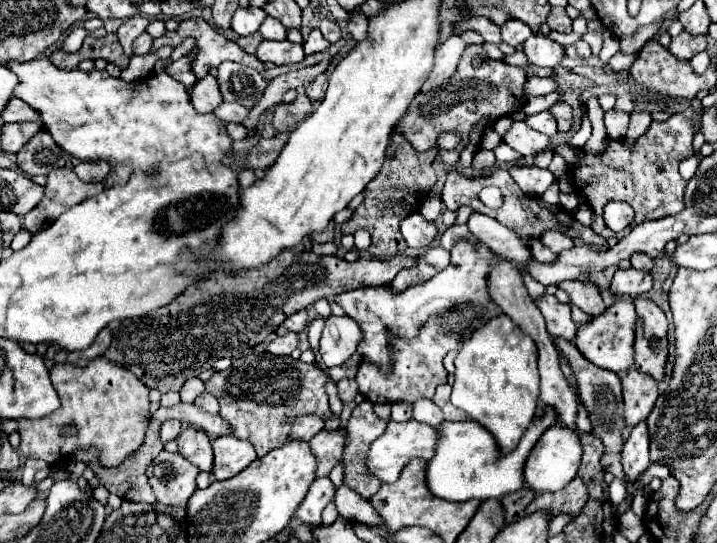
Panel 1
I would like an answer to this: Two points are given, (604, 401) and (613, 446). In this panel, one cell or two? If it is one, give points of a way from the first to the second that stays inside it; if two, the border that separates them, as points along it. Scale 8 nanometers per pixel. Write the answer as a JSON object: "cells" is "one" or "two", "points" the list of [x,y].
{"cells":"one","points":[[610,424]]}

